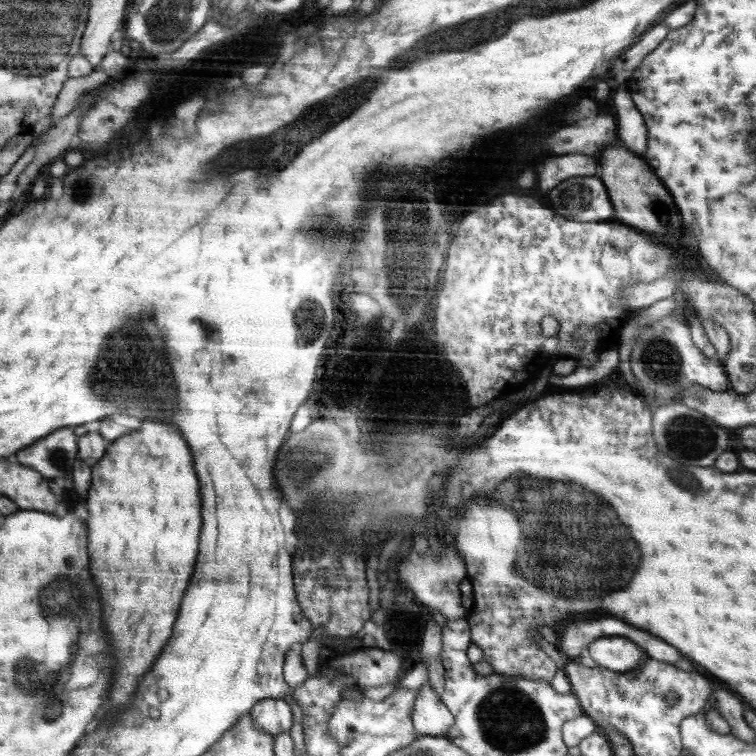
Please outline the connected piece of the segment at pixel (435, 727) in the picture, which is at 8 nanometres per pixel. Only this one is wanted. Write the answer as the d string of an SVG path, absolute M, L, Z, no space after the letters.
M429 682L421 686L416 697L414 725L418 735L444 737L455 724L455 715L444 705L440 694Z

